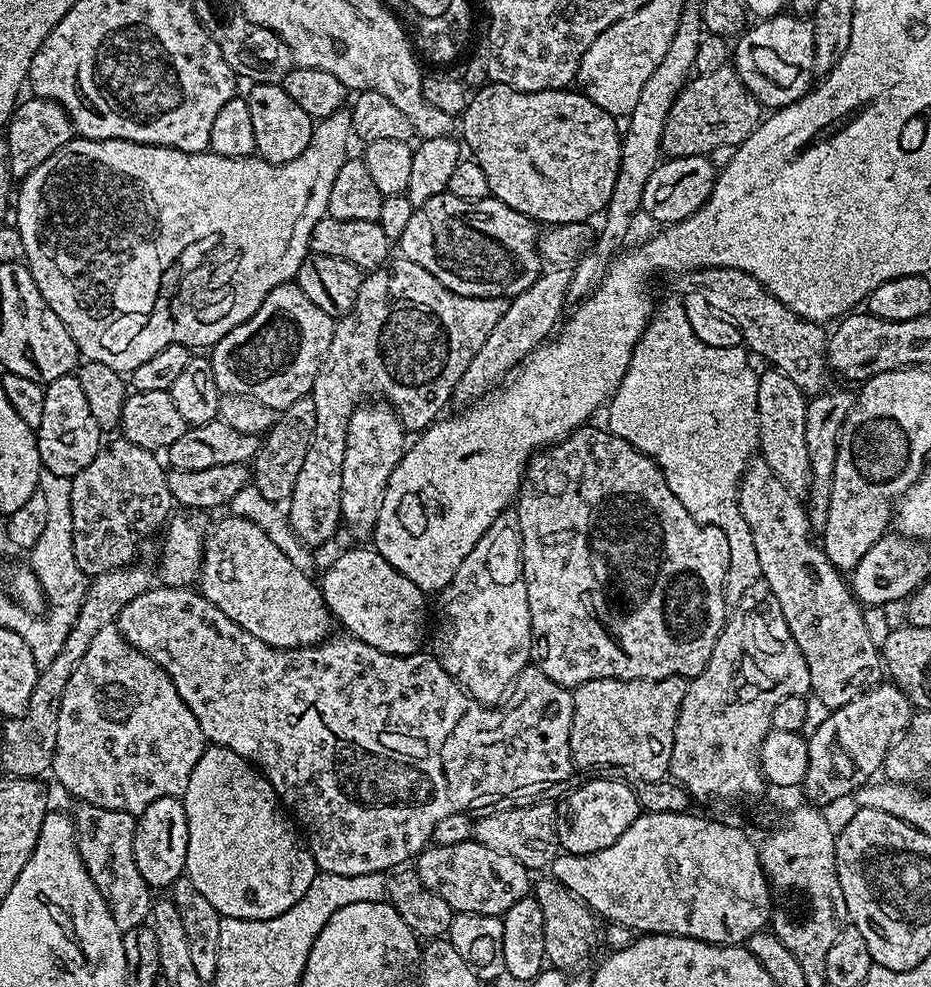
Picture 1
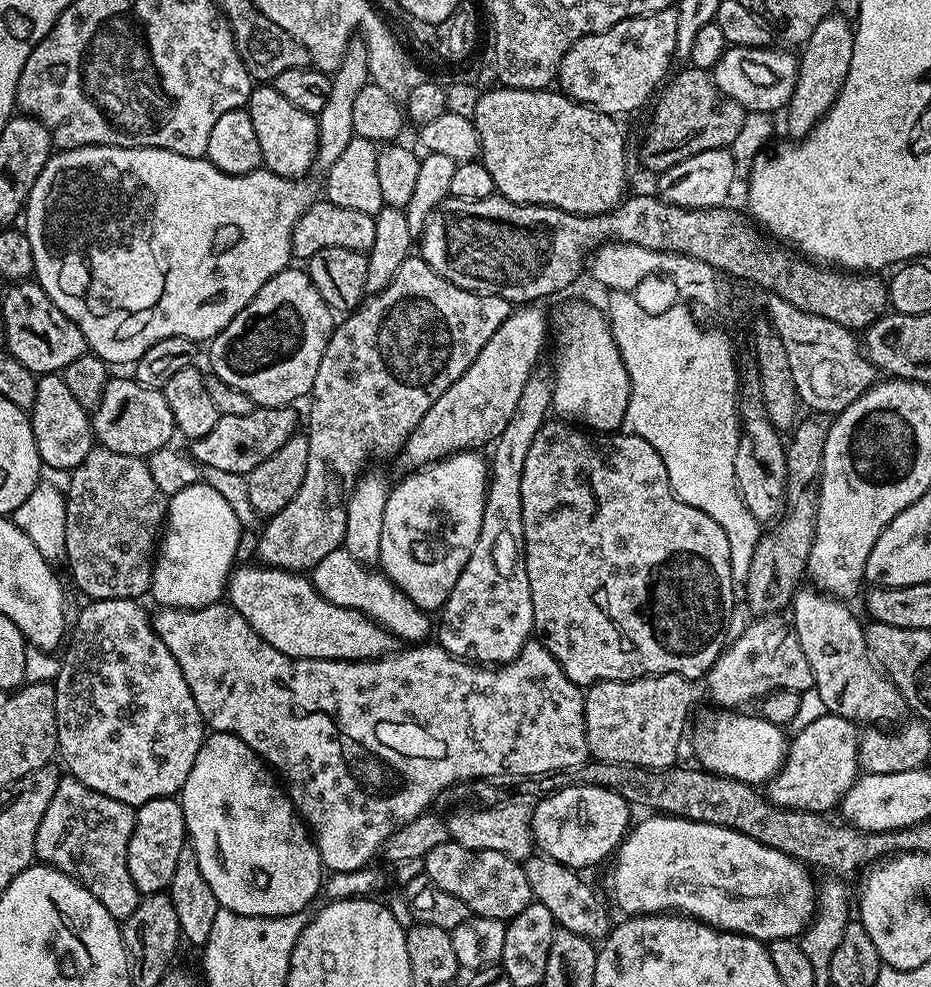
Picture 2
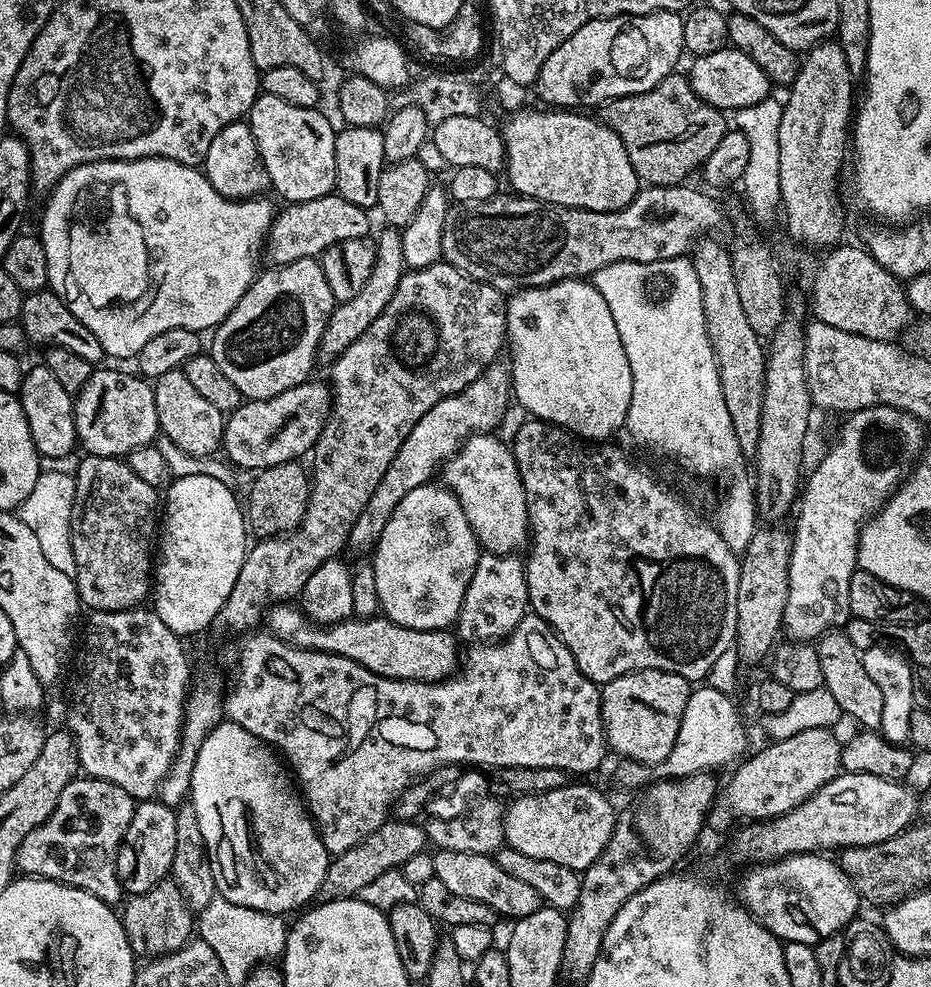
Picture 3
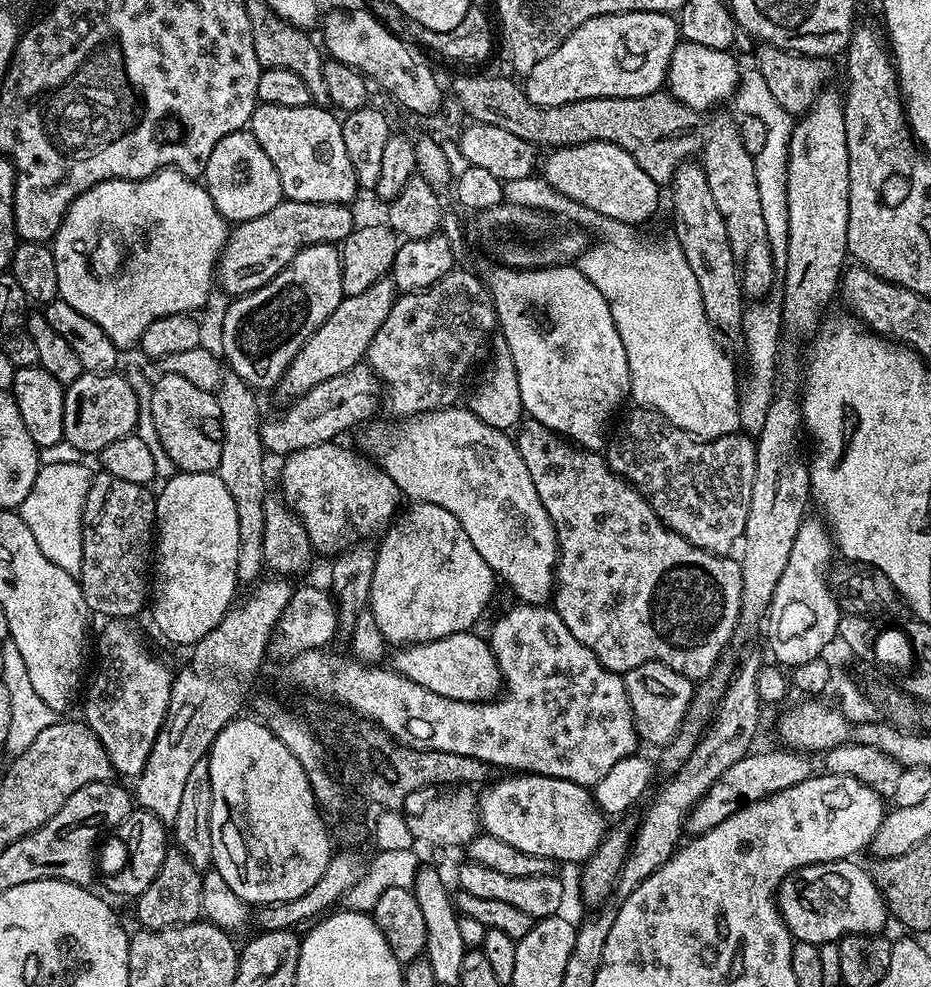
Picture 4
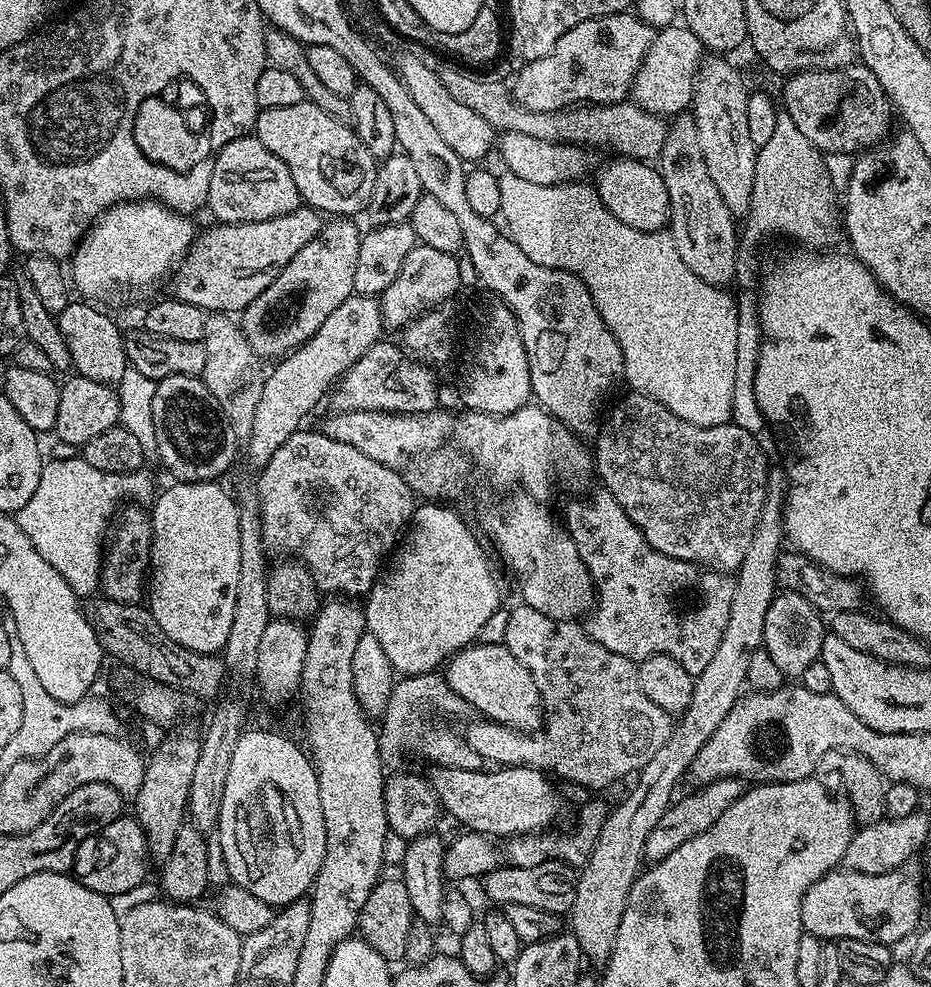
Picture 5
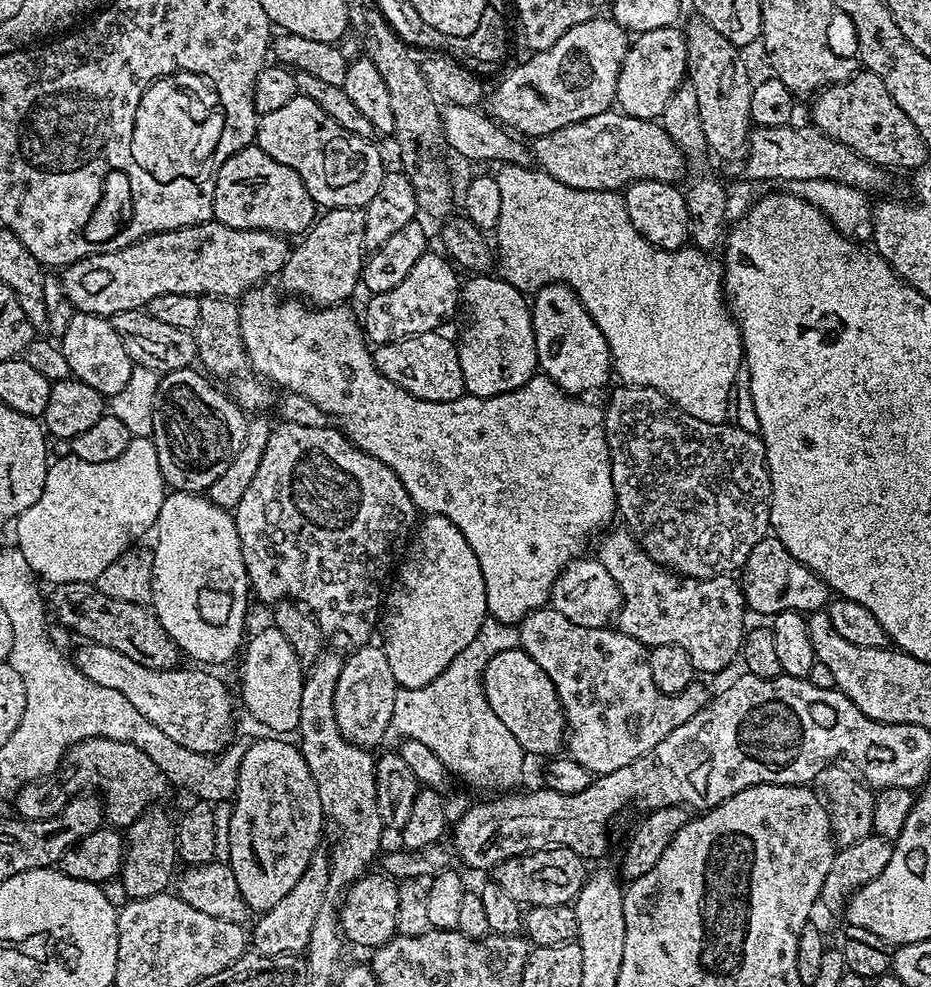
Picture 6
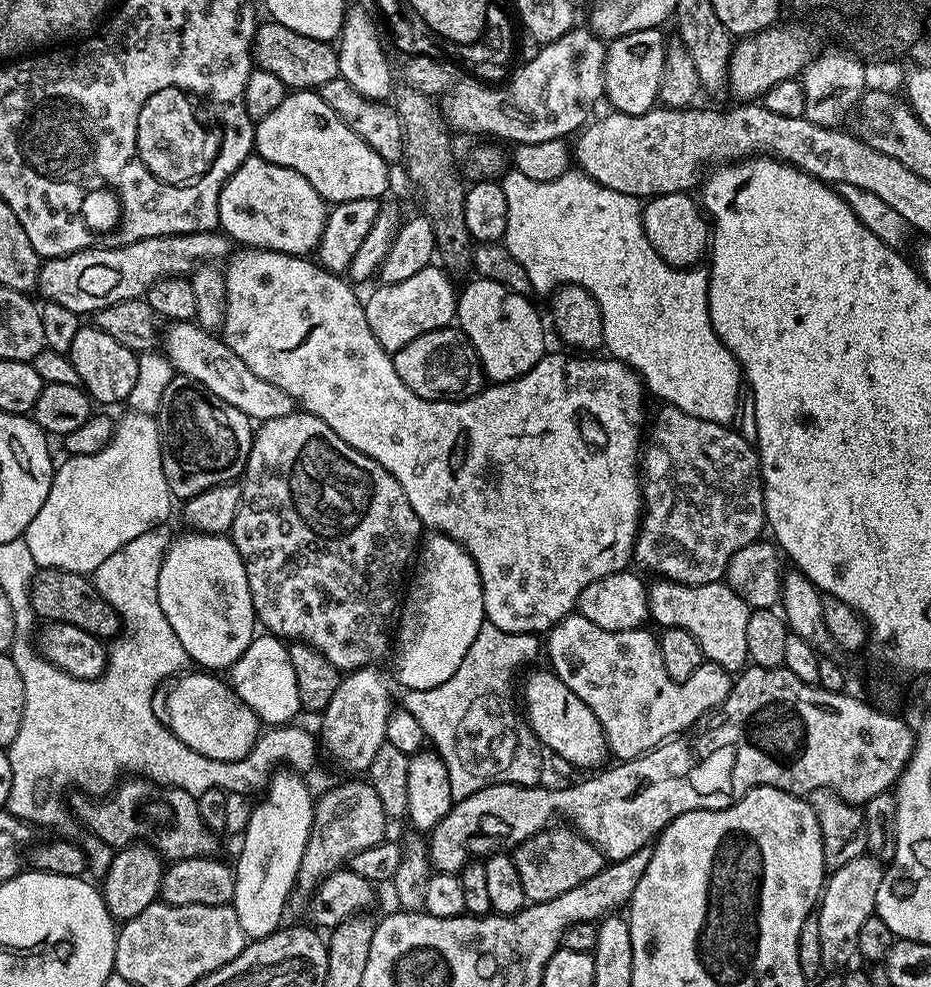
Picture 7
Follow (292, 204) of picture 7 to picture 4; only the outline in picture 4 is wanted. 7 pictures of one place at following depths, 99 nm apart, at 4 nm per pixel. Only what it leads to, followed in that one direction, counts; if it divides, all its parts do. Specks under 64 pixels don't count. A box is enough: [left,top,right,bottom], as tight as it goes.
[202,130,285,222]

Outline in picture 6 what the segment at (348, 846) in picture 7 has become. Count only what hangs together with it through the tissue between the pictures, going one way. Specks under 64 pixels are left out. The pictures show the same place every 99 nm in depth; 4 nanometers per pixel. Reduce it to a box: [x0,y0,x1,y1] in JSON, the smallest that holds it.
[250,850,330,956]

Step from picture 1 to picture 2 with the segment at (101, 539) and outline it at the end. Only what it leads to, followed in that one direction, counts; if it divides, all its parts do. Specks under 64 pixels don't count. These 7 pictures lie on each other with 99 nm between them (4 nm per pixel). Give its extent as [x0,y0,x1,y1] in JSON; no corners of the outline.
[64,446,168,601]

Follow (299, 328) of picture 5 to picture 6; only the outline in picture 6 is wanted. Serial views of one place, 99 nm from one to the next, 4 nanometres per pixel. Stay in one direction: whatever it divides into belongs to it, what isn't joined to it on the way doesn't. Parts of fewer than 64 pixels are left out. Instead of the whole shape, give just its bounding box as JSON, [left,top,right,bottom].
[278,208,366,306]

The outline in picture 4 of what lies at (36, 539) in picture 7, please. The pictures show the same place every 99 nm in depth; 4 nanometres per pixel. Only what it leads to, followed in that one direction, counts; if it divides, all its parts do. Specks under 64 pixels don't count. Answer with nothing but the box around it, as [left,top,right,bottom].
[18,462,93,577]

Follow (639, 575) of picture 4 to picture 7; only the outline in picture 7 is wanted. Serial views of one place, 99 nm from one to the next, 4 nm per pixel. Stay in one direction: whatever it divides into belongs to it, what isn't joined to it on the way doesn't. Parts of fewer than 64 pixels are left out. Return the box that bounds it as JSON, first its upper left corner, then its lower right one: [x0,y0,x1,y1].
[647,578,750,674]

